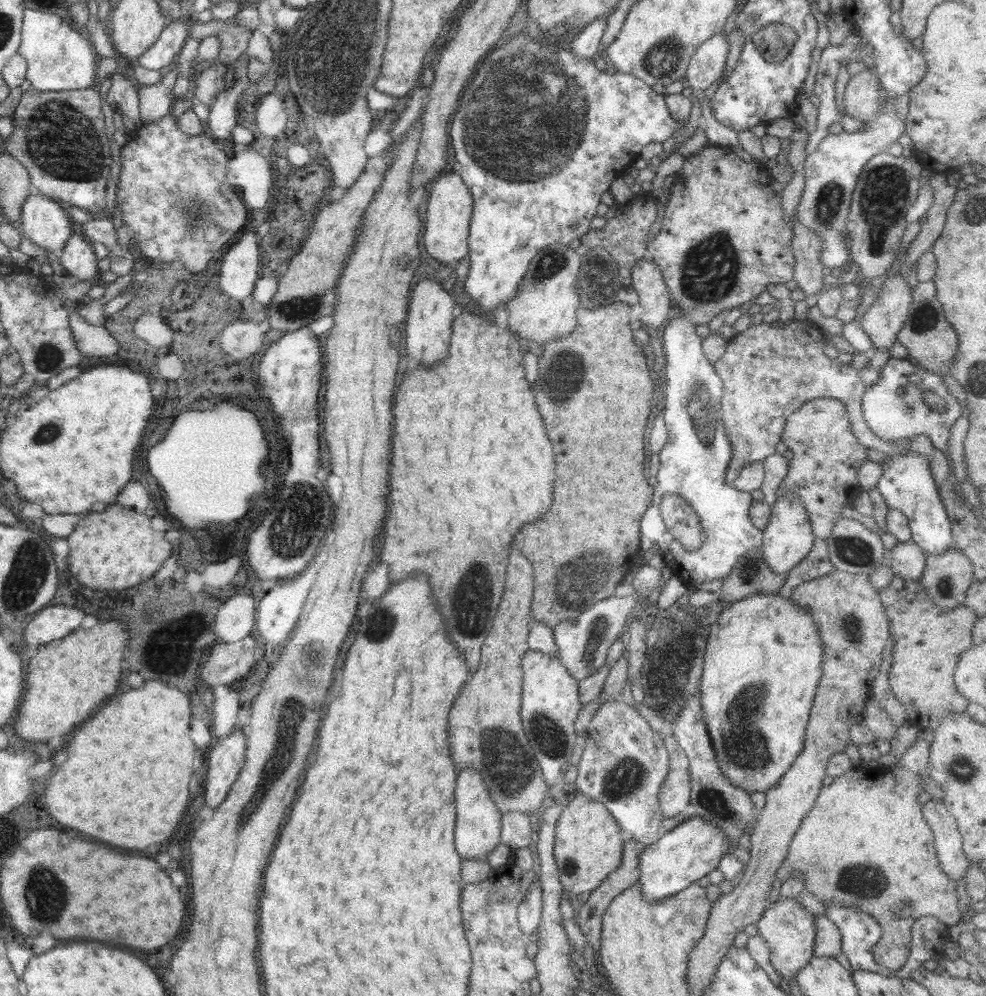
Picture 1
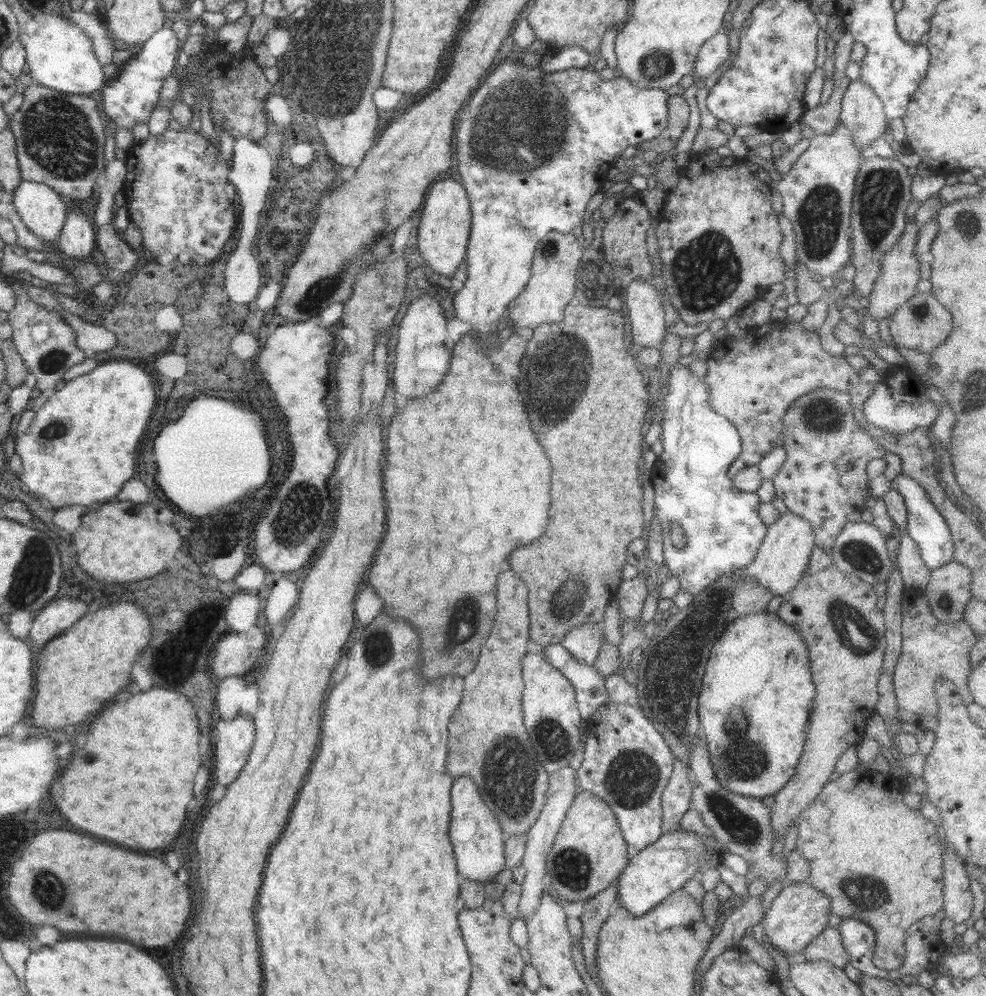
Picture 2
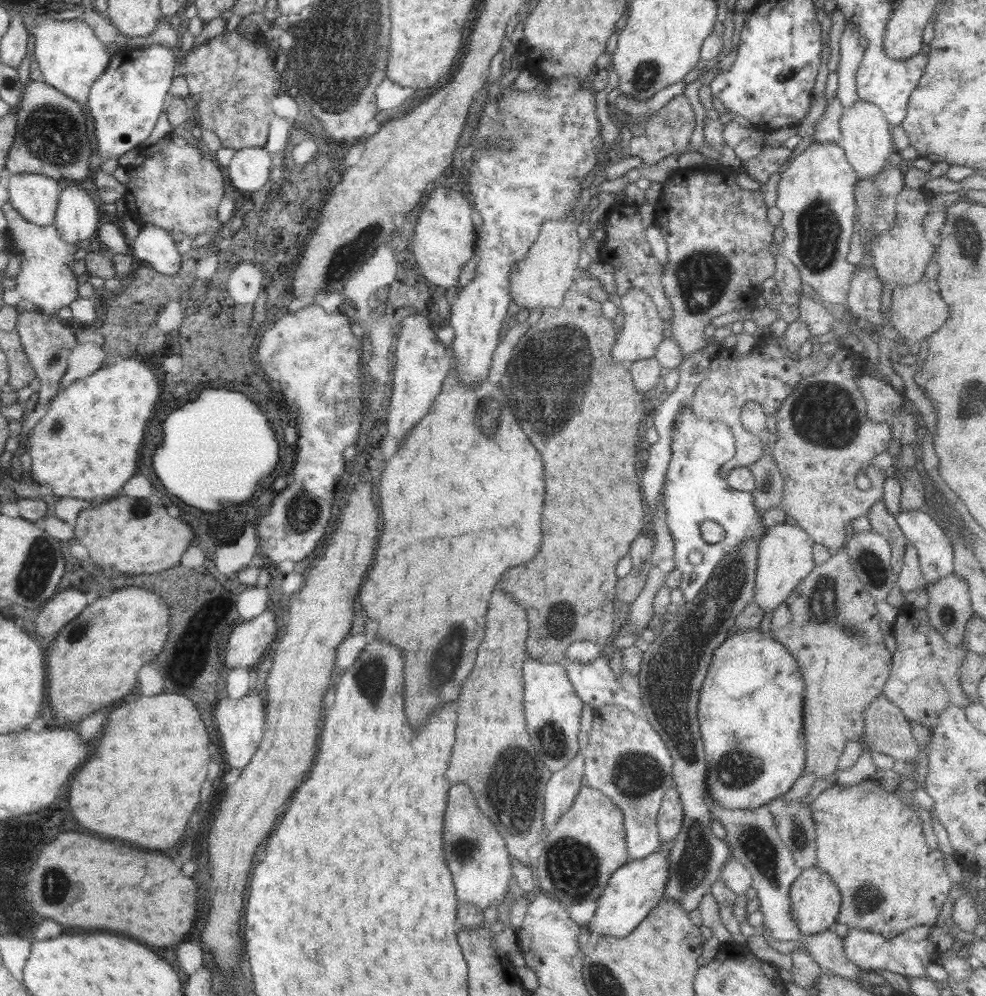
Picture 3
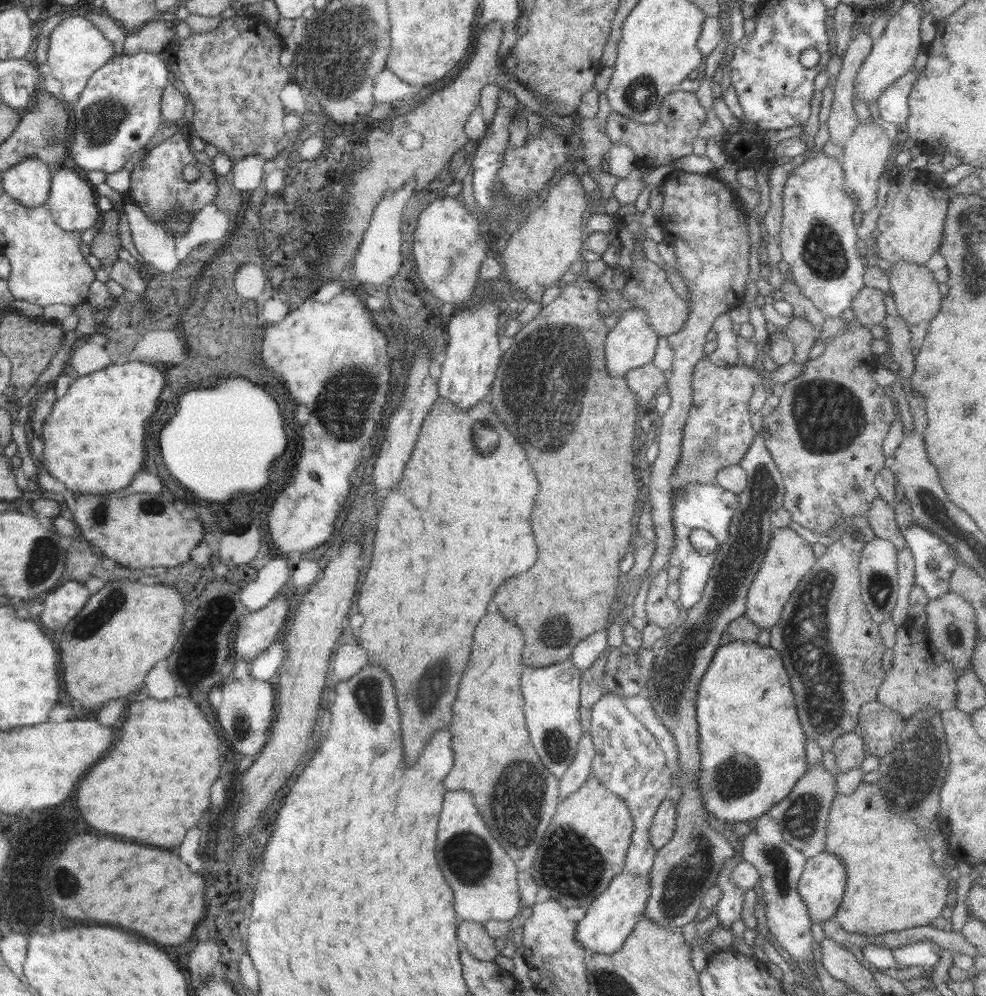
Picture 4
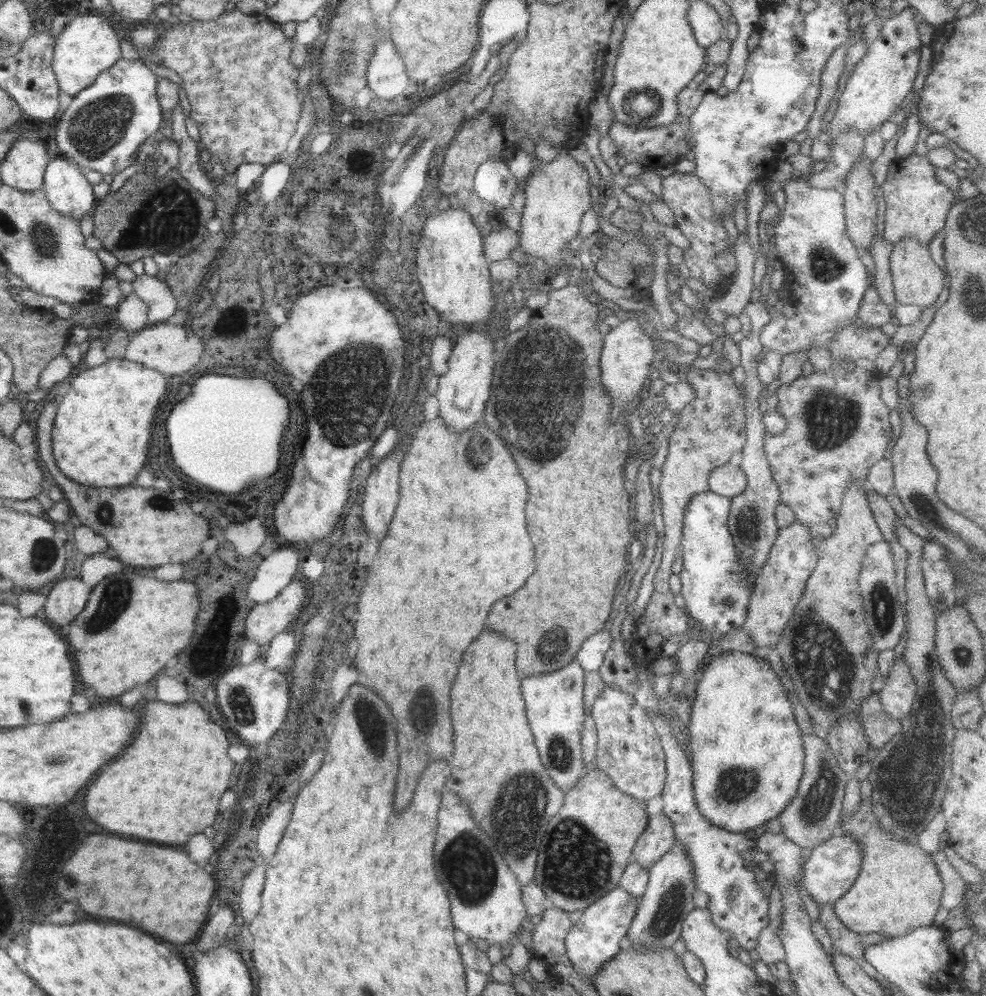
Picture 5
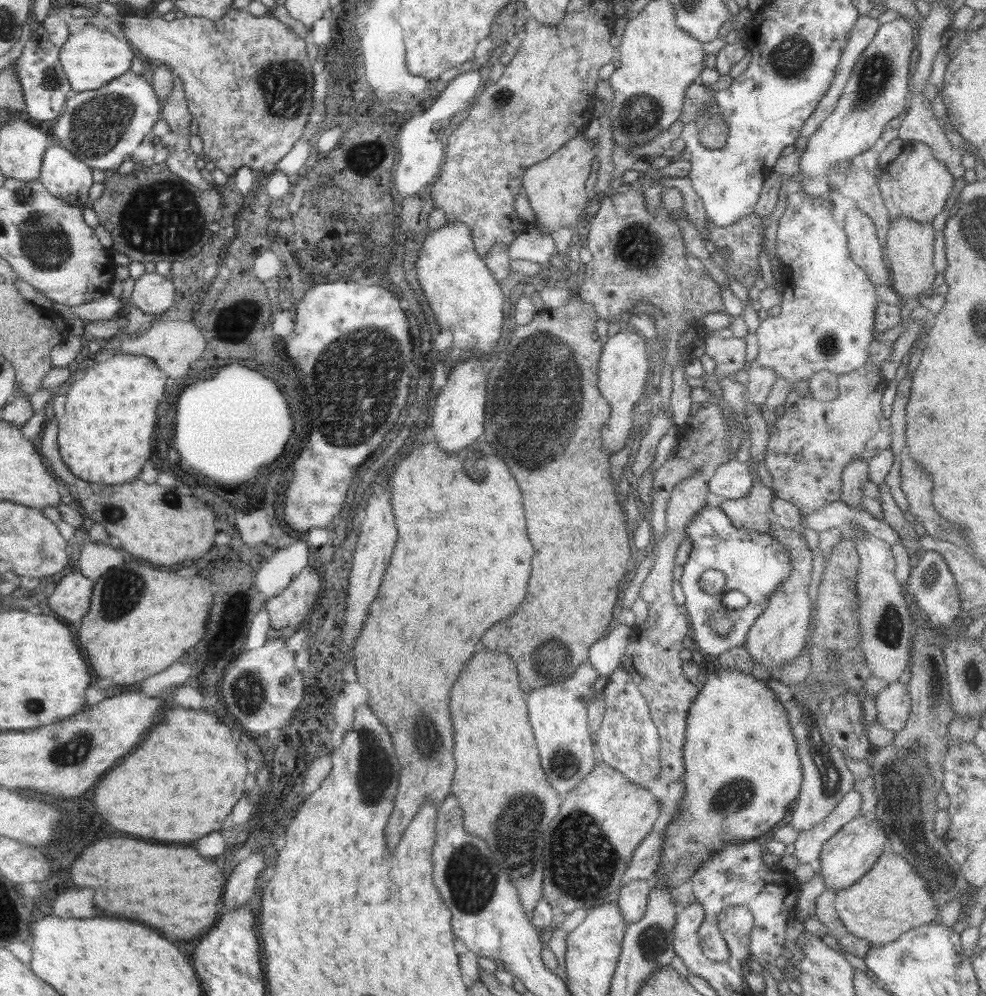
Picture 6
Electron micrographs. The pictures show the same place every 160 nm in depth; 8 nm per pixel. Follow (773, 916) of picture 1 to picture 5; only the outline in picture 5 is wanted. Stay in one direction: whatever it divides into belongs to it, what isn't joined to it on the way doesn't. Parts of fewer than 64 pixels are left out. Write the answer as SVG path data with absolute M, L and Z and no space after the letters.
M836 833L826 842L815 846L805 862L803 888L815 899L818 906L833 905L854 884L862 864L859 842L847 834Z

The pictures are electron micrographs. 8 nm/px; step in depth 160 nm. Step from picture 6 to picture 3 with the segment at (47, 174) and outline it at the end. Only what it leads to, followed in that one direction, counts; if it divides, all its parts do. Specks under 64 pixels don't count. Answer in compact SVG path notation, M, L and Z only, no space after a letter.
M64 184L53 225L66 243L81 243L96 233L100 208L96 196L88 195L81 185Z

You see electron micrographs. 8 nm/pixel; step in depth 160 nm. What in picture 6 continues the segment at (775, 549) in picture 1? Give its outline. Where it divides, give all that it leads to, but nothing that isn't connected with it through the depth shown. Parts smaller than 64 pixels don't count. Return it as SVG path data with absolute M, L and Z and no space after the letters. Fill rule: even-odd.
M842 500L834 501L820 510L808 513L802 522L818 533L830 528L856 526L866 533L881 538L890 546L903 543L896 531L883 518L874 518L866 509L854 509ZM776 527L771 535L789 552L789 557L792 559L792 572L790 578L783 580L774 592L771 592L767 607L755 623L751 624L744 644L755 660L755 664L763 664L768 672L800 656L807 643L807 628L812 614L810 597L808 597L808 586L812 576L812 550L799 530Z

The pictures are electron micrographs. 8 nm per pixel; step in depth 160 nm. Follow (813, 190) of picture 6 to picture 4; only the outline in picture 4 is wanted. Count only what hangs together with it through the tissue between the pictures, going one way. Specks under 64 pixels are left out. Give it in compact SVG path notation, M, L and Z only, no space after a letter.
M906 1L900 11L889 19L888 26L858 69L854 98L863 100L866 104L870 101L877 102L878 96L882 96L882 92L890 88L892 82L914 68L920 47L925 45L920 38L920 7L921 4Z

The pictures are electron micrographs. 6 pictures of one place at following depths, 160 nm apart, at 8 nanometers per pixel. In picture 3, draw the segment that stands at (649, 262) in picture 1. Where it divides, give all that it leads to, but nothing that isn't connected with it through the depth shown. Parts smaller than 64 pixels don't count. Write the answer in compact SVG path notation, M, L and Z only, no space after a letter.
M629 288L621 296L621 307L624 310L623 327L617 333L617 339L611 353L615 361L629 364L643 358L650 358L656 354L664 335L663 320L659 315L655 302L639 288Z

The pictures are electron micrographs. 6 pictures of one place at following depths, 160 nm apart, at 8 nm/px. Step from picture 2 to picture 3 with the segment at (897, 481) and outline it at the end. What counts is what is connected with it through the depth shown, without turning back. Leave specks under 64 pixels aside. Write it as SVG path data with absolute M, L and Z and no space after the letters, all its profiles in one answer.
M925 509L895 517L898 526L918 553L920 572L927 584L953 574L953 546L949 535Z

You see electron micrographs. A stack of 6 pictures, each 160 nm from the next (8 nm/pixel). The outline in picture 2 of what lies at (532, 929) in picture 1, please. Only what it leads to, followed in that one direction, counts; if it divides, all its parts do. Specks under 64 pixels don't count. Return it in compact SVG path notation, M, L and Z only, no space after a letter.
M570 765L556 769L550 774L550 786L548 794L546 795L546 806L544 806L544 810L540 812L538 820L536 820L535 824L532 825L526 833L527 839L523 856L523 865L526 869L526 875L521 884L522 893L519 901L520 904L518 904L518 910L520 910L519 917L524 921L526 921L530 915L534 915L534 910L538 909L542 895L547 891L547 856L550 852L550 848L553 847L559 828L565 819L568 809L574 802L578 791L576 770L572 769Z

